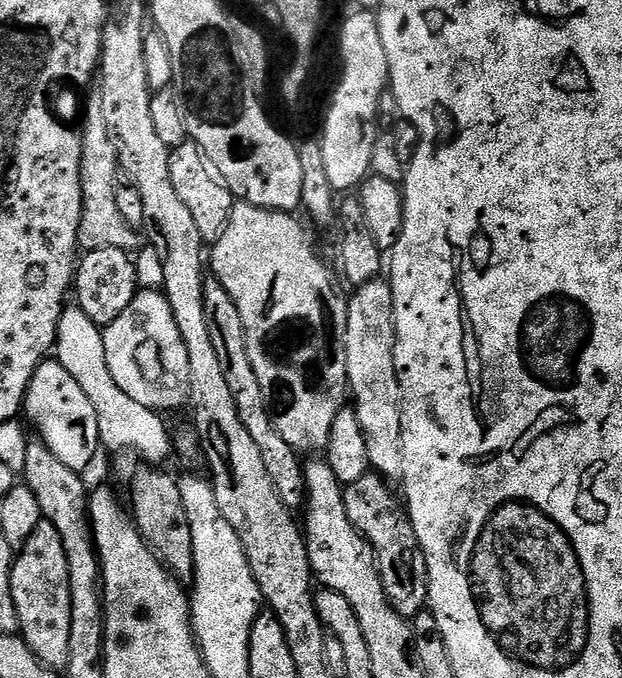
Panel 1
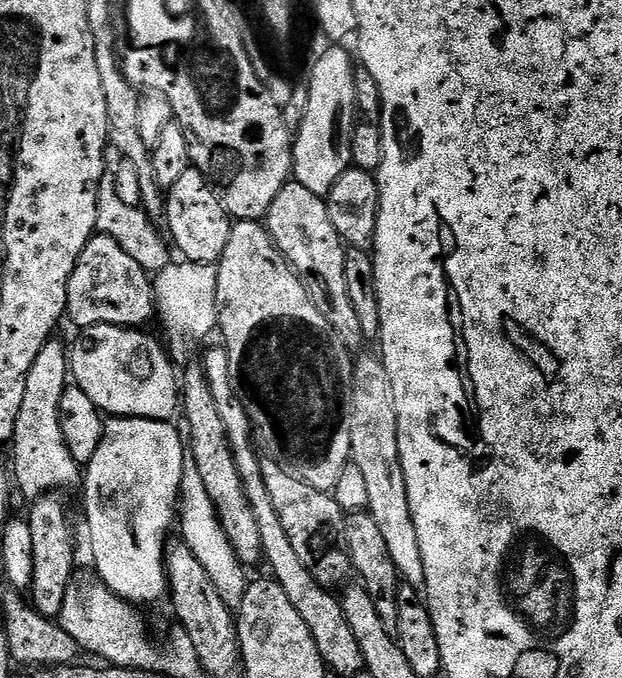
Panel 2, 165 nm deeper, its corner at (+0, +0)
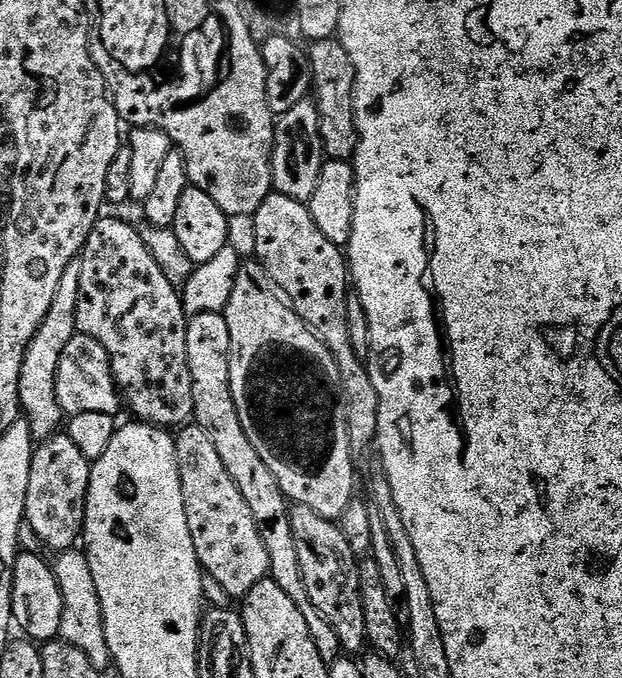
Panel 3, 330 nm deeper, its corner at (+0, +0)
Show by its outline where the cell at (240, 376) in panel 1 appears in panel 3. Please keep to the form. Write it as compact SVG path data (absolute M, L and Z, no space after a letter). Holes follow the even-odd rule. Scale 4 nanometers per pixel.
M307 508L291 509L294 546L298 550L300 577L307 603L334 630L341 649L348 654L366 648L366 618L362 614L358 558L342 534L339 523L315 516Z

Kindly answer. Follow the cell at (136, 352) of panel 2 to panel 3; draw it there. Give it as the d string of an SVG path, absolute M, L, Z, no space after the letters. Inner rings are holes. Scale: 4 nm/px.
M78 334L66 346L66 350L62 350L56 374L56 397L60 409L69 417L78 414L106 414L110 417L117 415L116 411L122 408L122 401L116 383L113 382L108 355L101 344Z

